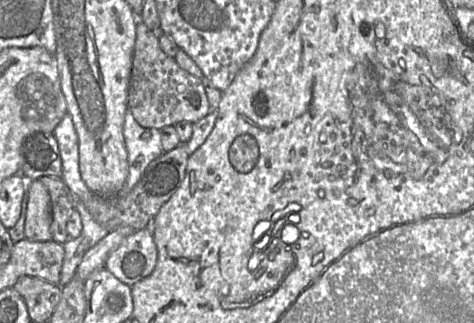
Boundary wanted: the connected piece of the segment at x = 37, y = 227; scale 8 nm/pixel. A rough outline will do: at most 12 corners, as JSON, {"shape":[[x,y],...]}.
{"shape":[[40,180],[28,181],[26,239],[52,240],[51,199]]}

